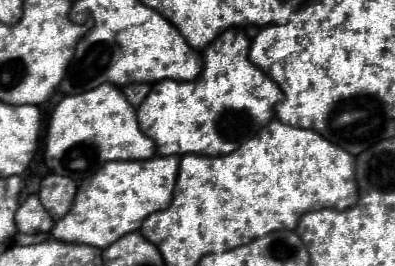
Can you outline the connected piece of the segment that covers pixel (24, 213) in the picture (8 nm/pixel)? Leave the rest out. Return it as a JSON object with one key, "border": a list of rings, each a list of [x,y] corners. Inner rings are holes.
{"border":[[[30,195],[20,209],[16,211],[16,227],[20,233],[48,233],[52,229],[54,221],[48,215],[48,211],[42,207],[38,195]]]}

